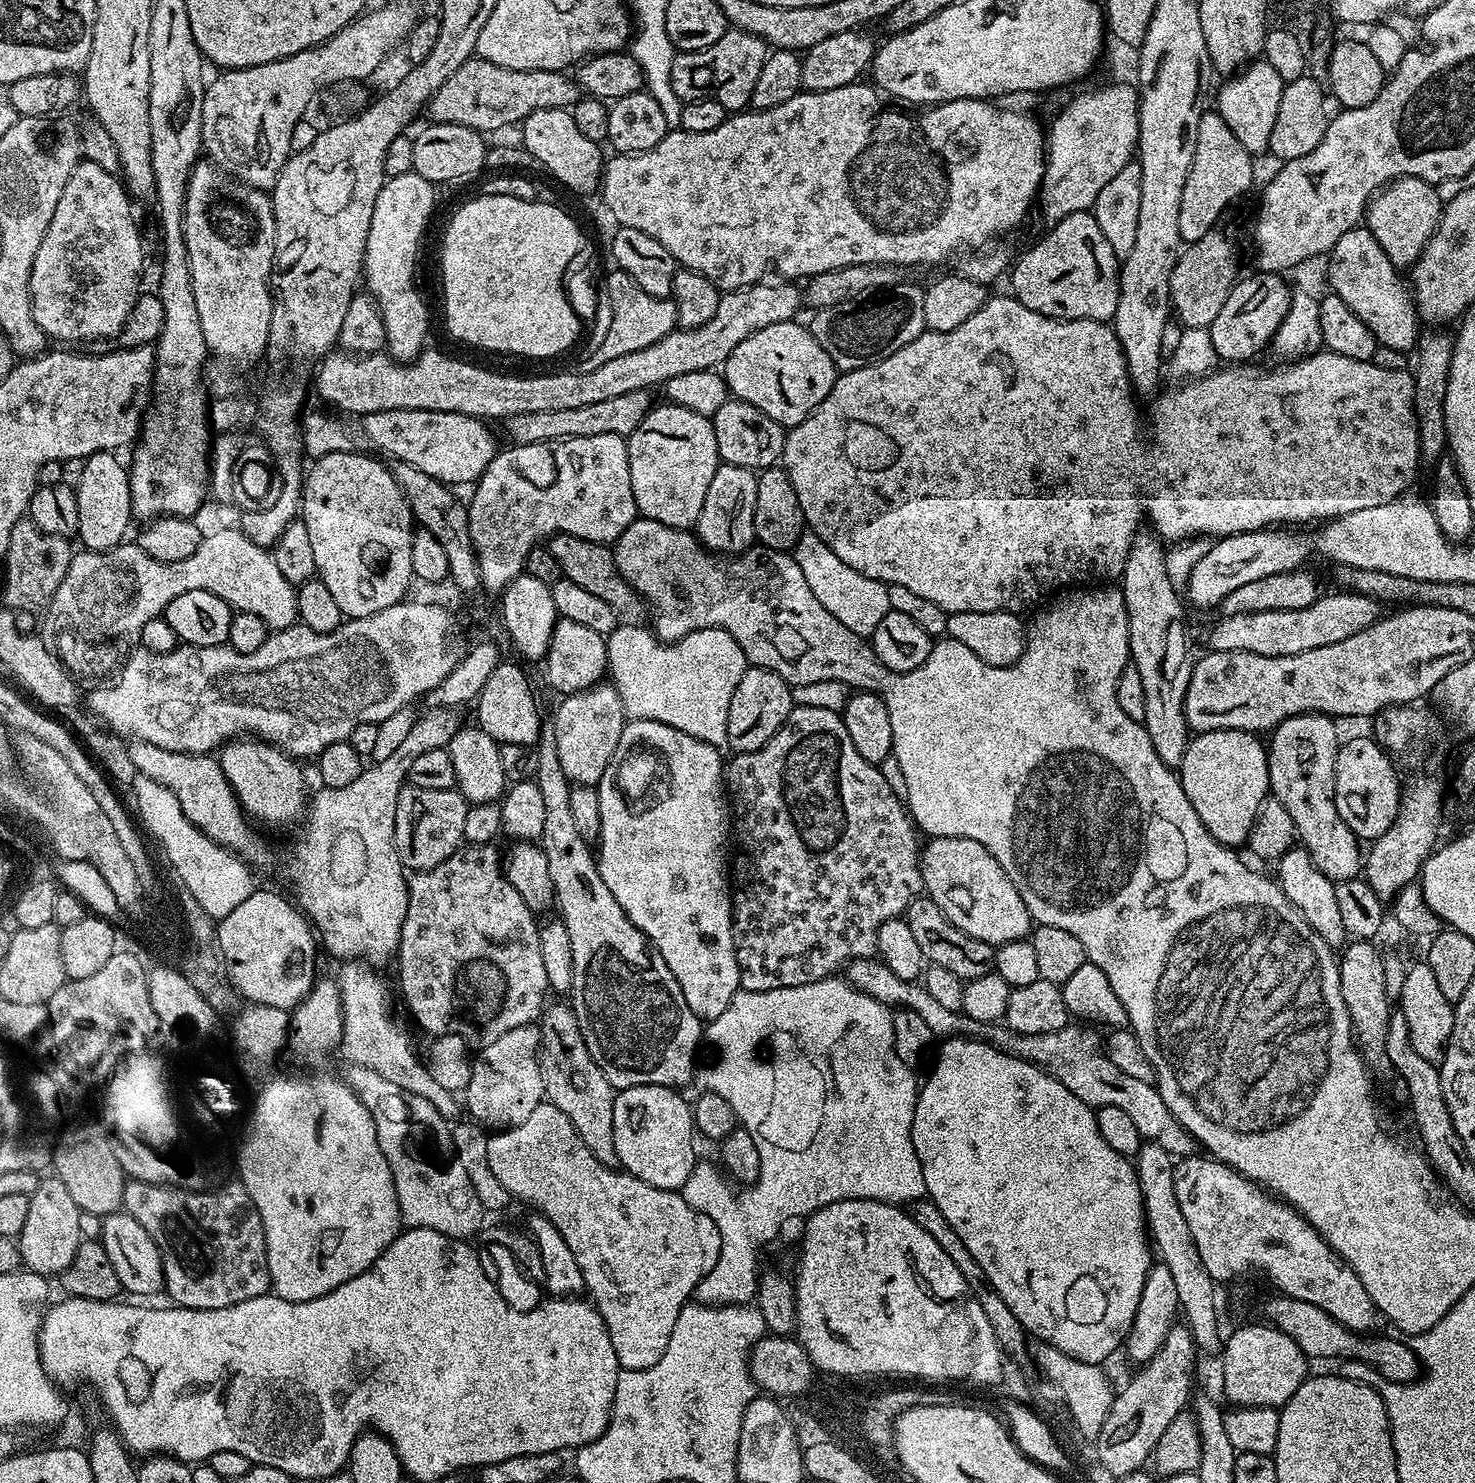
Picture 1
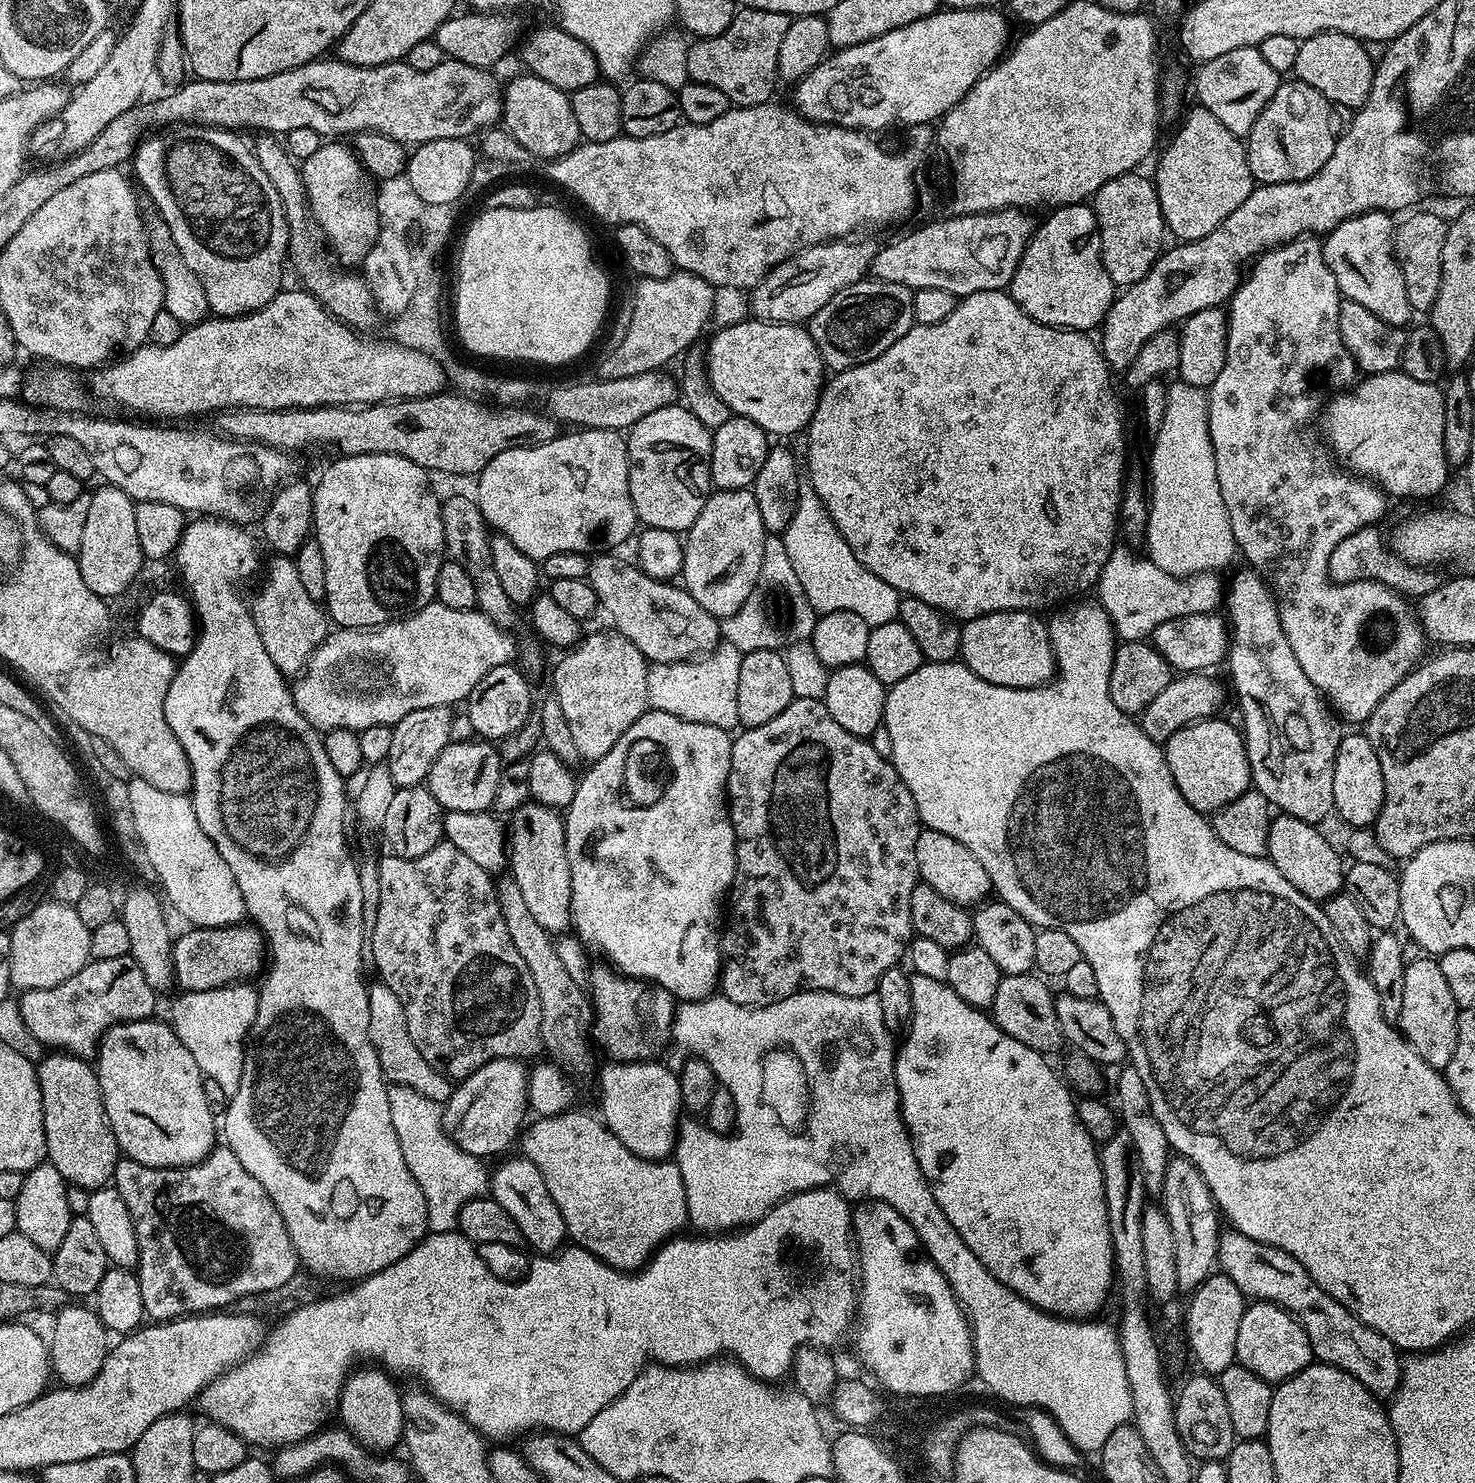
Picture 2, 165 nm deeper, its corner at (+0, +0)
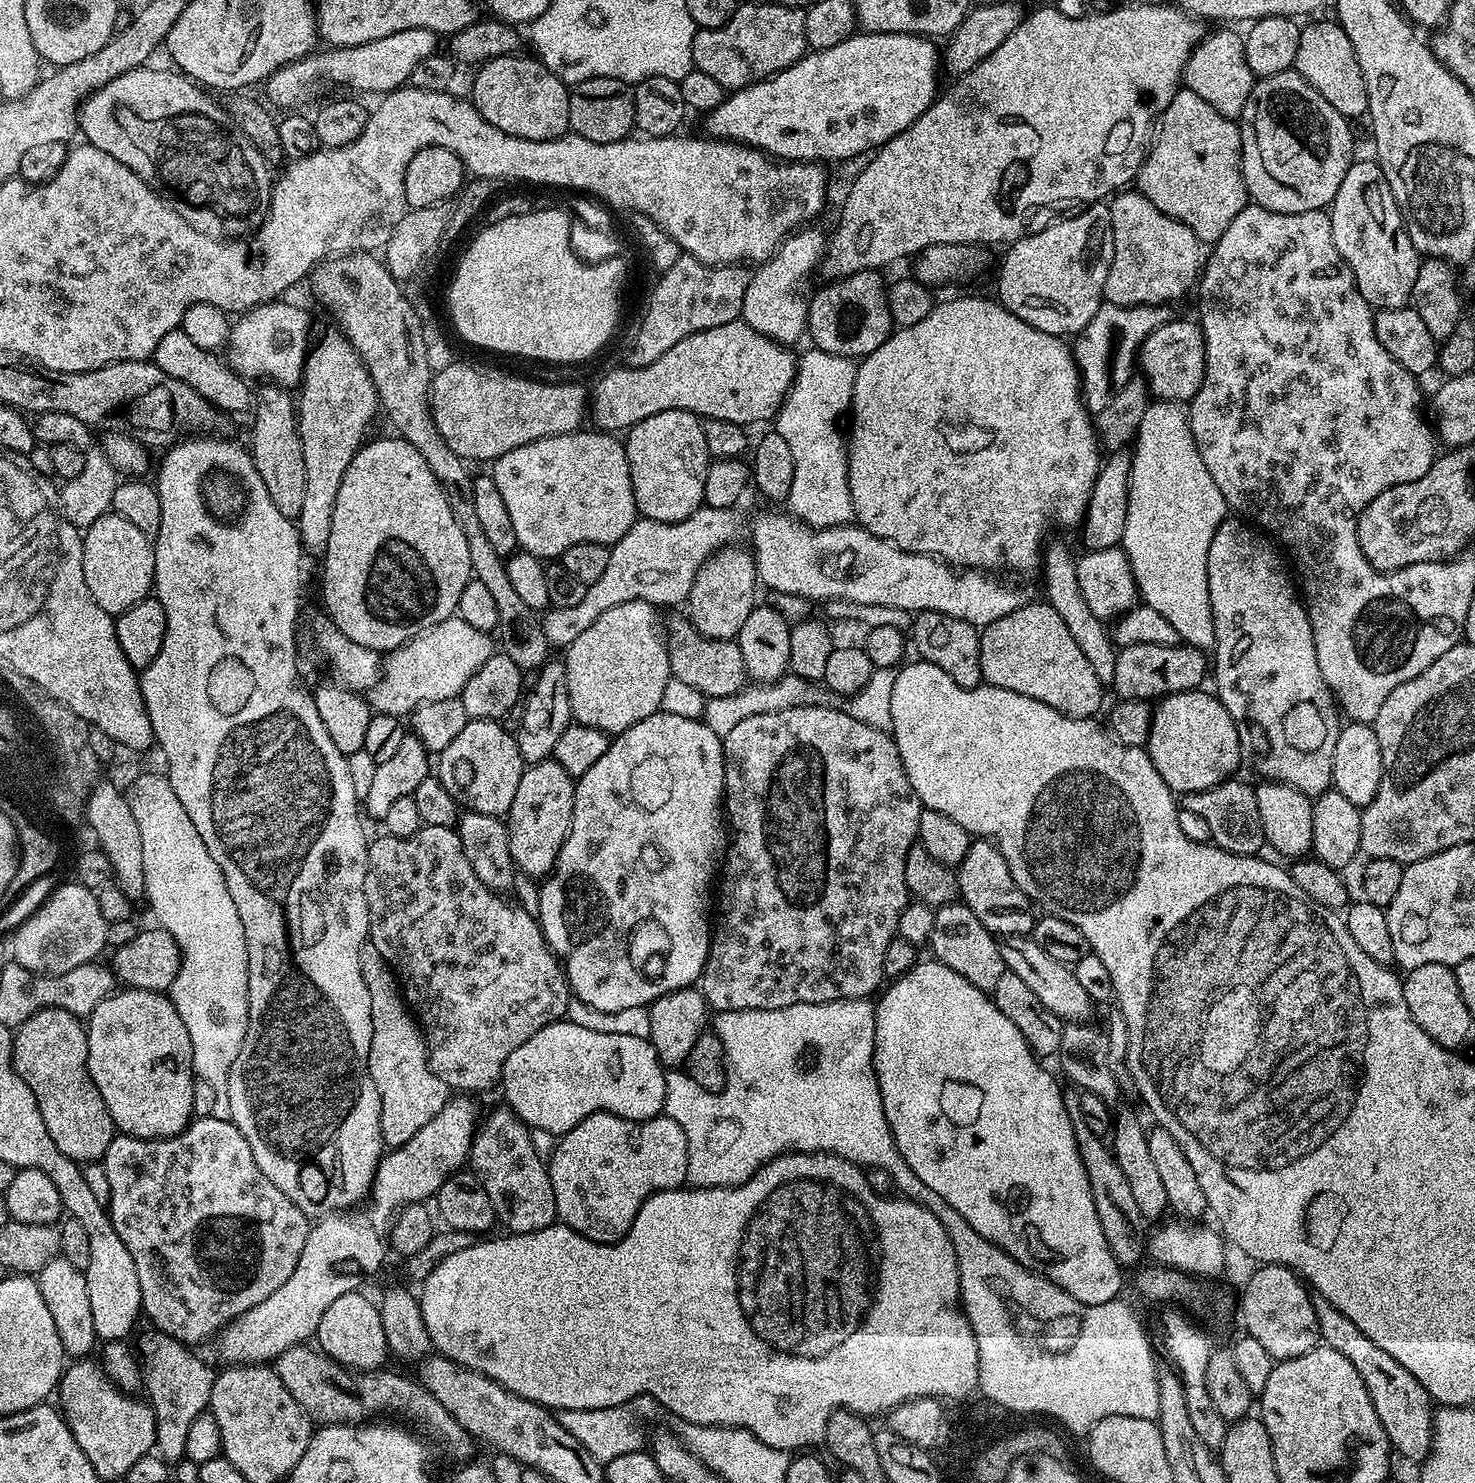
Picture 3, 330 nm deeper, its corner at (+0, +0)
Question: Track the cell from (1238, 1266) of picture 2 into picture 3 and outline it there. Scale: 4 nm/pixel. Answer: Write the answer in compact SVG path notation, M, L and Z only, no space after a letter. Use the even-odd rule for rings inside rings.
M1317 1299L1315 1305L1323 1347L1338 1350L1338 1354L1354 1362L1354 1370L1362 1374L1362 1382L1374 1402L1374 1410L1378 1410L1382 1430L1386 1430L1386 1438L1395 1455L1423 1462L1432 1448L1434 1401L1428 1391L1421 1386L1418 1378L1414 1378L1414 1374L1410 1374L1410 1370L1406 1370L1406 1366L1402 1366L1402 1362L1394 1362L1386 1350L1374 1346L1374 1342L1370 1342L1370 1338L1366 1338L1366 1334L1362 1334L1362 1330L1358 1330L1358 1326L1346 1318L1346 1314L1331 1308L1321 1299Z

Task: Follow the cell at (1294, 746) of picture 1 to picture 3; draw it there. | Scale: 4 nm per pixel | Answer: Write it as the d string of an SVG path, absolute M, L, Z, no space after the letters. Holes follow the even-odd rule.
M1225 518L1218 530L1214 530L1208 555L1210 606L1216 635L1214 692L1234 718L1240 751L1247 763L1249 760L1264 780L1289 784L1315 798L1332 788L1334 746L1338 742L1342 720L1332 691L1322 678L1322 670L1318 670L1308 609L1298 595L1293 577L1284 573L1285 557L1280 557L1275 550L1267 535L1240 518Z

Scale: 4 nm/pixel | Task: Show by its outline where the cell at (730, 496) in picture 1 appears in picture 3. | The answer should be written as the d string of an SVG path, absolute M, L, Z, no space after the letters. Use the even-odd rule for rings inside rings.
M725 546L702 565L692 579L686 601L687 619L697 630L711 640L735 640L742 630L742 622L752 613L758 589L756 561L749 549Z

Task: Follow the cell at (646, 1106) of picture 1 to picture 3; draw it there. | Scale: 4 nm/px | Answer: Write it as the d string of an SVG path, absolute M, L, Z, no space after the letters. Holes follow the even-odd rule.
M567 1018L542 1026L527 1042L522 1042L504 1063L504 1096L507 1107L524 1121L529 1129L551 1132L559 1138L578 1126L590 1114L609 1112L627 1120L649 1120L664 1112L666 1098L666 1069L660 1063L651 1040L625 1034L602 1034L575 1025Z

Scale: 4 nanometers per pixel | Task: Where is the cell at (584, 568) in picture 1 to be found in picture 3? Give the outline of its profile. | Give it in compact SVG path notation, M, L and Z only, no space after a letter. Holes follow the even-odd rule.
M683 615L676 616L666 624L668 661L675 679L694 686L705 698L734 695L746 684L746 673L742 662L742 650L735 640L711 640L692 625Z

